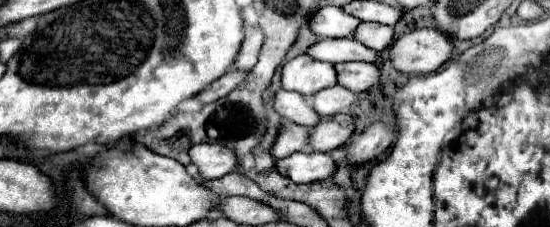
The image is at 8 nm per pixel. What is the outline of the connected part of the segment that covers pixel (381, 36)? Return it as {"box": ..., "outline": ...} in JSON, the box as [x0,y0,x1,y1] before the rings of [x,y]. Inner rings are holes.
{"box":[355,22,393,52],"outline":[[[363,22],[359,24],[359,28],[355,30],[355,38],[359,42],[363,42],[365,46],[381,52],[385,50],[391,42],[393,42],[393,28],[385,26],[385,24],[375,24],[375,22]]]}

